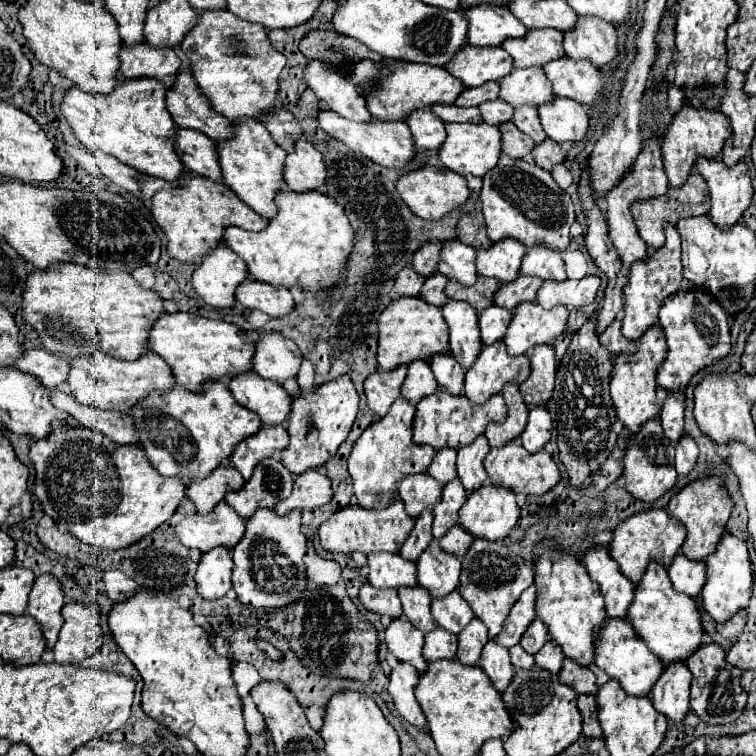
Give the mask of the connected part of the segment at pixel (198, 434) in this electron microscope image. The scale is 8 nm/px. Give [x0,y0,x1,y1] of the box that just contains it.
[131,380,261,480]

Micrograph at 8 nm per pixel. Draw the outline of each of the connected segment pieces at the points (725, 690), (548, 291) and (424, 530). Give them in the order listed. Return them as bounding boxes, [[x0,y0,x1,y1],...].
[[687,642,747,724],[537,276,601,308],[401,510,433,562]]

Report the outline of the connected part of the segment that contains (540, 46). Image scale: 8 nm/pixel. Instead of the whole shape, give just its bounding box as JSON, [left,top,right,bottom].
[503,30,565,68]

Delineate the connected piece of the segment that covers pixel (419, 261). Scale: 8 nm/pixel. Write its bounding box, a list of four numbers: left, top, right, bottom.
[413,242,441,276]

